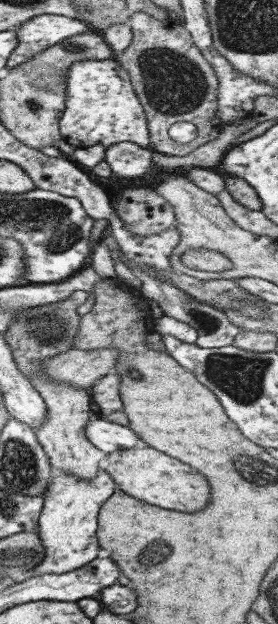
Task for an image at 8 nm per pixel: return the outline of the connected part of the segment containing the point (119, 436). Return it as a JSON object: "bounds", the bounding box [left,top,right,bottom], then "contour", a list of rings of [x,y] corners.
{"bounds":[86,416,147,454],"contour":[[[99,416],[89,420],[86,427],[87,439],[106,454],[120,449],[131,449],[135,446],[146,448],[147,445],[139,445],[139,437],[127,425],[122,426]]]}

